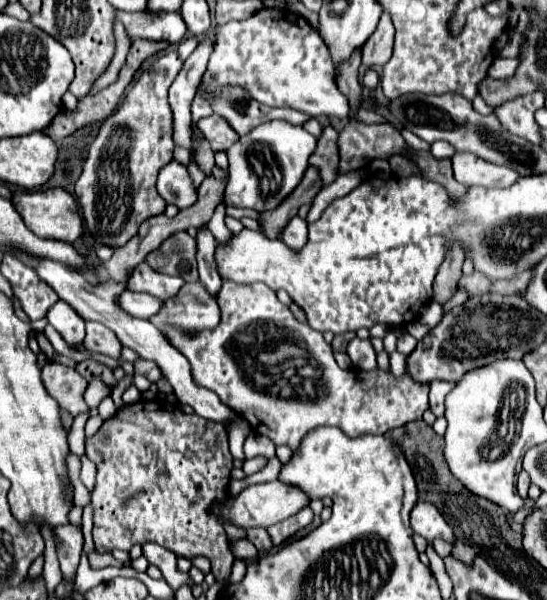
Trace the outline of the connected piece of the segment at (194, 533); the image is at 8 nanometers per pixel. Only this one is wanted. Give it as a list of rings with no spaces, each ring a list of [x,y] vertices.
[[[153,399],[153,401],[137,401],[133,405],[125,405],[123,409],[119,409],[115,413],[113,419],[107,419],[99,431],[93,437],[85,439],[85,453],[89,459],[95,461],[97,465],[97,485],[95,491],[91,493],[91,501],[95,505],[95,517],[93,517],[93,541],[95,541],[95,551],[97,553],[111,553],[113,549],[131,549],[135,543],[143,545],[143,543],[159,543],[163,547],[167,547],[169,551],[173,551],[179,557],[187,557],[193,559],[197,555],[205,555],[211,561],[211,569],[215,579],[223,581],[231,575],[231,565],[233,565],[233,555],[229,551],[229,539],[225,535],[223,529],[223,517],[221,515],[213,515],[211,509],[215,503],[223,503],[227,499],[227,487],[229,487],[229,479],[231,479],[231,469],[233,469],[233,457],[229,453],[229,441],[227,441],[227,431],[225,427],[219,427],[219,423],[207,423],[207,419],[199,417],[199,415],[187,415],[183,413],[179,407],[175,407],[169,401],[163,399]]]

